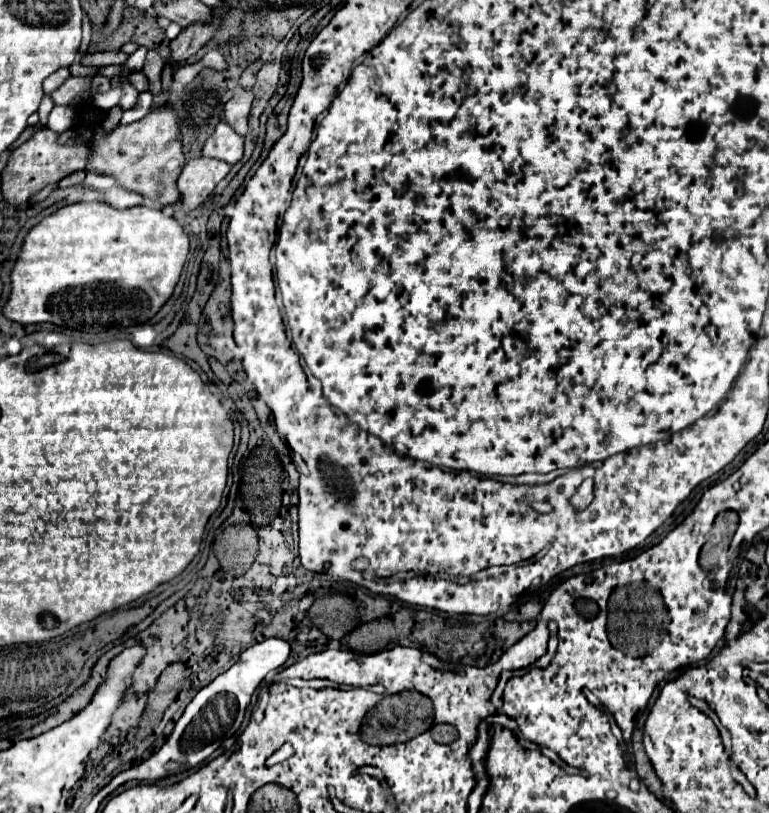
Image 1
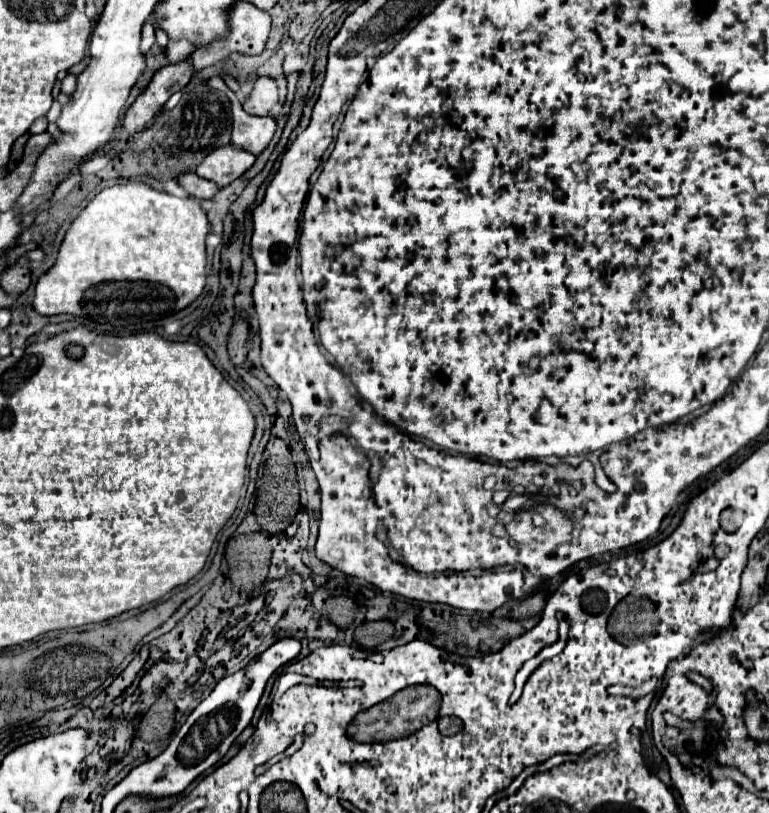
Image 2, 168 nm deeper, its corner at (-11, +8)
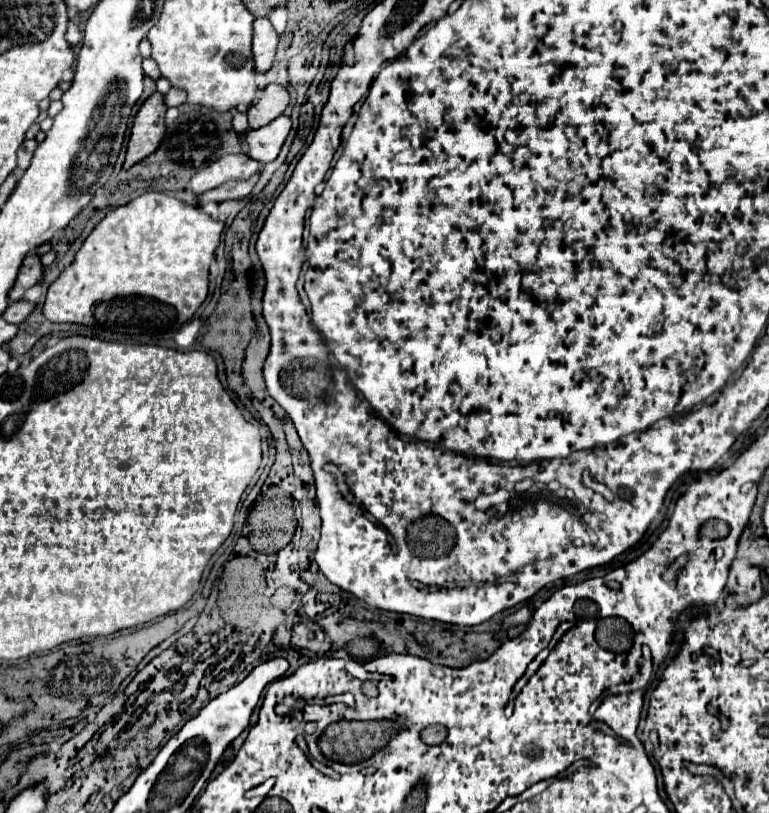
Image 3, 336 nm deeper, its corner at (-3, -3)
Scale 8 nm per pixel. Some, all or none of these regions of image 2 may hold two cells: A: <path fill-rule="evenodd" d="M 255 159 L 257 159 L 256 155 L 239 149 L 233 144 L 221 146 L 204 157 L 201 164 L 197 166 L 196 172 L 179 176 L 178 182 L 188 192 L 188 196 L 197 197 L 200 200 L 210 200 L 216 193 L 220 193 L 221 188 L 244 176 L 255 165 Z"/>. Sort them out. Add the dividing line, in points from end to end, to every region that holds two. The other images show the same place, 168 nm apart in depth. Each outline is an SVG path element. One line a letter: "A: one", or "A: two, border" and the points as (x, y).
A: two, border (195, 174), (212, 180), (221, 187)

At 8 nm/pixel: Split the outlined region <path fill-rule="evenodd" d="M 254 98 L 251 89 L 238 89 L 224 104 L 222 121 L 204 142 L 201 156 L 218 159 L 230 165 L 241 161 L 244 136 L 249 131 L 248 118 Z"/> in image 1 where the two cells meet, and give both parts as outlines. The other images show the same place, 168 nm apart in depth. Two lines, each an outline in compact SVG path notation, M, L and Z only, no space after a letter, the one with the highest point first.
M238 89L238 92L223 106L222 121L240 136L245 136L249 131L248 118L254 98L251 89Z
M221 121L210 138L204 142L201 156L233 165L241 161L243 151L244 136L240 136L226 122Z

